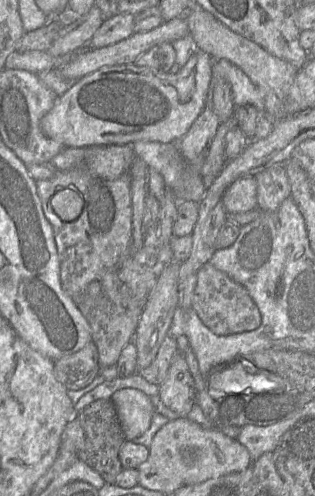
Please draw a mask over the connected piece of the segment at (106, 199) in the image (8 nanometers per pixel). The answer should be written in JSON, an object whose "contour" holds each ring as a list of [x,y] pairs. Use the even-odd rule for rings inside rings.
{"contour":[[[85,166],[58,170],[52,177],[37,180],[37,192],[43,212],[51,223],[60,259],[60,280],[71,296],[82,295],[89,283],[101,280],[103,275],[117,269],[129,254],[132,240],[131,177],[128,173],[117,179],[99,177]],[[62,189],[79,191],[84,200],[80,215],[72,221],[63,221],[54,211],[51,199]]]}

